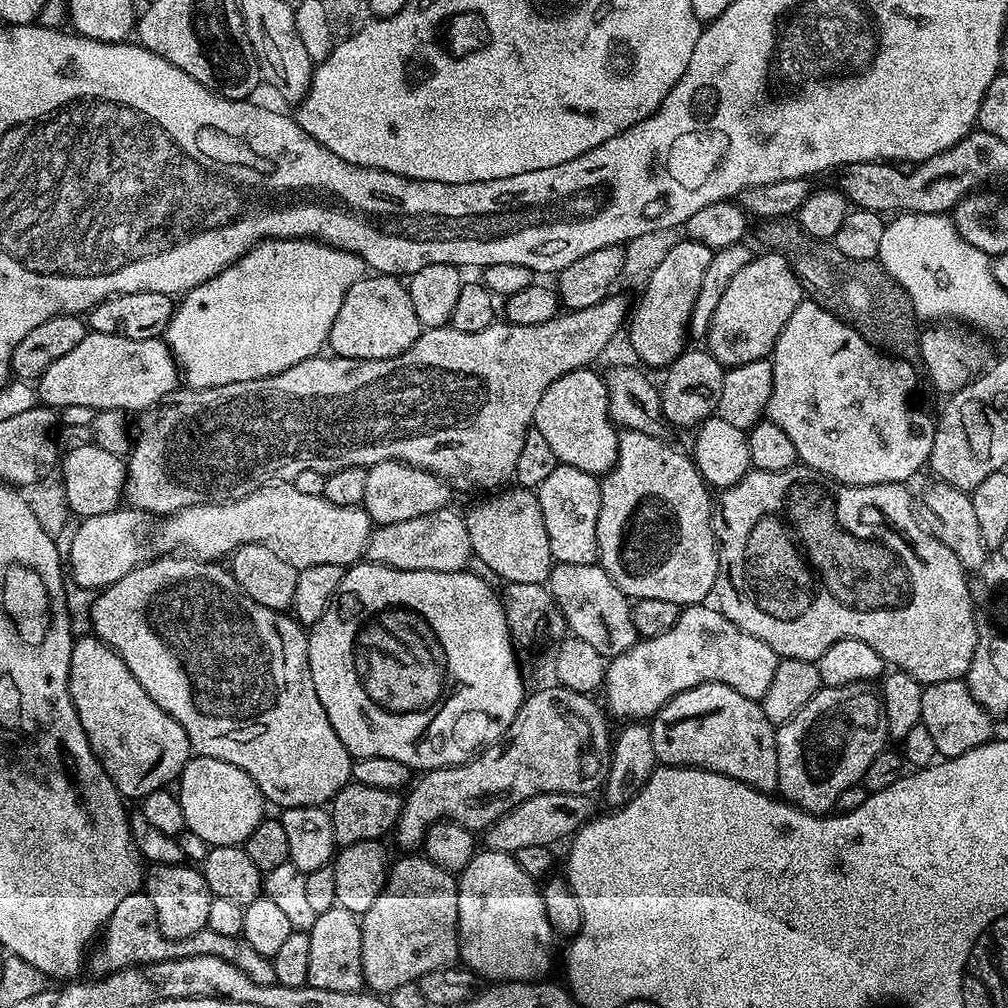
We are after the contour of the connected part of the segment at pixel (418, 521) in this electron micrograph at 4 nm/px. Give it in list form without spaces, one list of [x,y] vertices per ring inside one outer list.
[[[451,507],[439,508],[418,518],[406,518],[406,522],[379,525],[368,539],[367,559],[398,570],[465,571],[473,556],[470,535],[465,517],[452,511]]]

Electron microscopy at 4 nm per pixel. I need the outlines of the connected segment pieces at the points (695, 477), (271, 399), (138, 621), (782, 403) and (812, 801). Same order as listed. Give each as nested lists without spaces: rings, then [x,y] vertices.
[[[633,428],[620,432],[618,442],[618,458],[609,472],[600,480],[600,509],[598,510],[598,563],[610,574],[610,578],[628,595],[629,598],[645,600],[646,598],[662,598],[662,602],[674,602],[681,606],[704,604],[713,595],[718,574],[718,554],[716,553],[716,535],[712,529],[712,513],[714,511],[714,496],[702,474],[696,469],[696,462],[687,451],[679,452],[668,445],[667,439],[659,440],[650,434],[642,434]]]
[[[609,294],[604,300],[599,301],[594,306],[588,306],[586,309],[576,309],[574,311],[564,310],[556,315],[550,322],[538,322],[538,326],[518,326],[517,324],[510,324],[507,322],[497,322],[486,326],[486,330],[477,330],[474,334],[465,334],[462,330],[454,330],[450,326],[443,328],[426,328],[421,331],[419,338],[414,342],[414,346],[410,346],[401,356],[394,358],[386,358],[385,360],[355,360],[354,358],[342,358],[341,356],[333,356],[331,354],[321,354],[312,356],[308,360],[303,360],[298,366],[292,366],[290,370],[284,370],[274,376],[267,376],[261,380],[251,380],[250,382],[230,382],[230,386],[214,386],[213,388],[190,388],[187,386],[181,387],[175,392],[171,392],[164,400],[139,413],[138,420],[140,420],[140,429],[135,429],[134,443],[131,452],[126,457],[126,467],[128,469],[128,483],[126,485],[126,500],[133,508],[138,508],[142,512],[150,512],[157,515],[171,516],[175,514],[180,508],[186,506],[198,506],[199,504],[210,504],[213,502],[223,502],[233,499],[238,496],[245,496],[255,490],[255,488],[262,487],[263,484],[270,484],[273,482],[292,482],[298,474],[302,474],[302,470],[318,470],[322,473],[337,472],[343,468],[366,468],[374,467],[378,462],[386,462],[387,460],[401,460],[403,464],[412,464],[416,468],[424,468],[427,472],[432,472],[438,478],[442,478],[453,489],[456,488],[460,492],[476,492],[479,488],[490,488],[486,490],[496,490],[501,487],[499,485],[503,480],[511,481],[516,471],[516,463],[518,462],[518,454],[522,451],[522,442],[526,442],[526,434],[529,428],[533,427],[536,411],[538,410],[538,402],[542,402],[542,394],[550,386],[550,382],[554,382],[558,378],[562,378],[562,374],[570,374],[579,368],[586,368],[595,365],[595,360],[603,354],[608,348],[608,343],[615,338],[616,335],[621,335],[622,329],[626,324],[626,314],[624,318],[624,300],[615,294]]]
[[[169,554],[167,556],[159,556],[157,560],[150,560],[146,564],[139,564],[134,570],[130,570],[130,574],[126,574],[126,578],[118,578],[118,582],[114,582],[109,588],[103,589],[99,593],[100,596],[95,598],[91,603],[91,631],[99,636],[101,640],[107,642],[111,648],[114,648],[124,661],[131,668],[131,672],[142,682],[142,688],[150,694],[150,698],[154,698],[154,702],[158,702],[158,706],[162,706],[162,710],[166,710],[166,714],[170,714],[180,723],[182,728],[186,730],[186,734],[192,742],[192,751],[198,756],[213,756],[222,762],[230,762],[230,766],[238,766],[242,770],[246,770],[246,774],[250,774],[250,778],[258,786],[258,790],[262,793],[265,801],[269,805],[277,804],[277,809],[293,808],[294,806],[324,806],[343,790],[343,788],[352,780],[352,765],[354,763],[353,756],[346,750],[346,746],[342,746],[342,742],[338,738],[338,734],[334,734],[334,726],[330,726],[330,718],[326,718],[326,710],[322,710],[322,702],[318,702],[318,690],[314,690],[314,678],[310,678],[310,662],[308,661],[308,632],[302,627],[299,620],[293,618],[287,611],[275,612],[273,608],[262,606],[258,602],[254,602],[254,598],[250,598],[250,594],[246,594],[242,590],[242,586],[236,579],[232,577],[231,571],[223,563],[213,562],[211,560],[198,560],[188,554]]]
[[[811,298],[801,299],[800,305],[790,314],[790,322],[782,326],[782,334],[778,334],[778,342],[772,348],[772,369],[774,370],[774,380],[770,390],[770,402],[768,403],[767,419],[772,420],[794,442],[796,459],[805,468],[818,470],[831,480],[836,480],[840,484],[853,484],[854,486],[874,486],[875,484],[904,484],[921,467],[928,463],[928,455],[934,446],[934,434],[936,426],[933,417],[928,417],[926,413],[919,412],[912,405],[912,391],[916,388],[916,372],[913,361],[898,360],[877,350],[873,344],[862,334],[858,334],[848,325],[843,324],[834,314],[830,314],[822,306],[818,306]]]
[[[849,682],[820,691],[785,724],[776,728],[778,792],[803,812],[828,814],[844,792],[859,785],[876,755],[885,751],[890,737],[886,730],[884,701],[864,682]]]

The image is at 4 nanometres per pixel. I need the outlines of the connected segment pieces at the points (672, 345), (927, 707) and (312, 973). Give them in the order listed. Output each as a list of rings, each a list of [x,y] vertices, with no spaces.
[[[680,238],[662,259],[662,262],[656,266],[650,274],[649,280],[644,284],[643,290],[645,291],[633,318],[631,315],[626,336],[628,332],[630,346],[633,352],[646,364],[645,367],[661,366],[661,368],[666,368],[680,356],[681,352],[685,351],[686,343],[684,344],[684,339],[689,339],[690,336],[688,330],[690,314],[694,310],[694,301],[698,299],[698,290],[702,290],[702,277],[706,275],[713,254],[713,249],[705,241],[704,244],[700,240]]]
[[[963,679],[924,685],[920,723],[926,726],[926,730],[930,730],[937,757],[947,758],[966,754],[966,750],[974,750],[988,743],[994,736],[992,720],[990,713],[978,702],[974,702],[968,685]]]
[[[339,906],[317,915],[314,926],[308,932],[310,938],[310,963],[307,987],[318,990],[338,990],[339,992],[358,992],[365,987],[362,974],[362,930],[360,916]]]

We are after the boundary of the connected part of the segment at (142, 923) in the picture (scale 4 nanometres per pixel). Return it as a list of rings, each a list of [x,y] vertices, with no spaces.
[[[143,890],[130,894],[130,898],[123,900],[118,910],[110,914],[107,924],[102,929],[99,944],[100,949],[92,960],[92,968],[96,974],[121,972],[124,968],[139,968],[141,964],[157,964],[191,956],[217,956],[242,970],[242,974],[246,974],[251,981],[258,982],[258,986],[270,986],[276,983],[271,959],[258,954],[258,950],[250,946],[250,942],[239,936],[226,938],[226,934],[214,934],[214,930],[206,927],[190,938],[169,940],[167,934],[160,929],[160,919],[154,910],[154,902],[150,902],[147,892]]]

